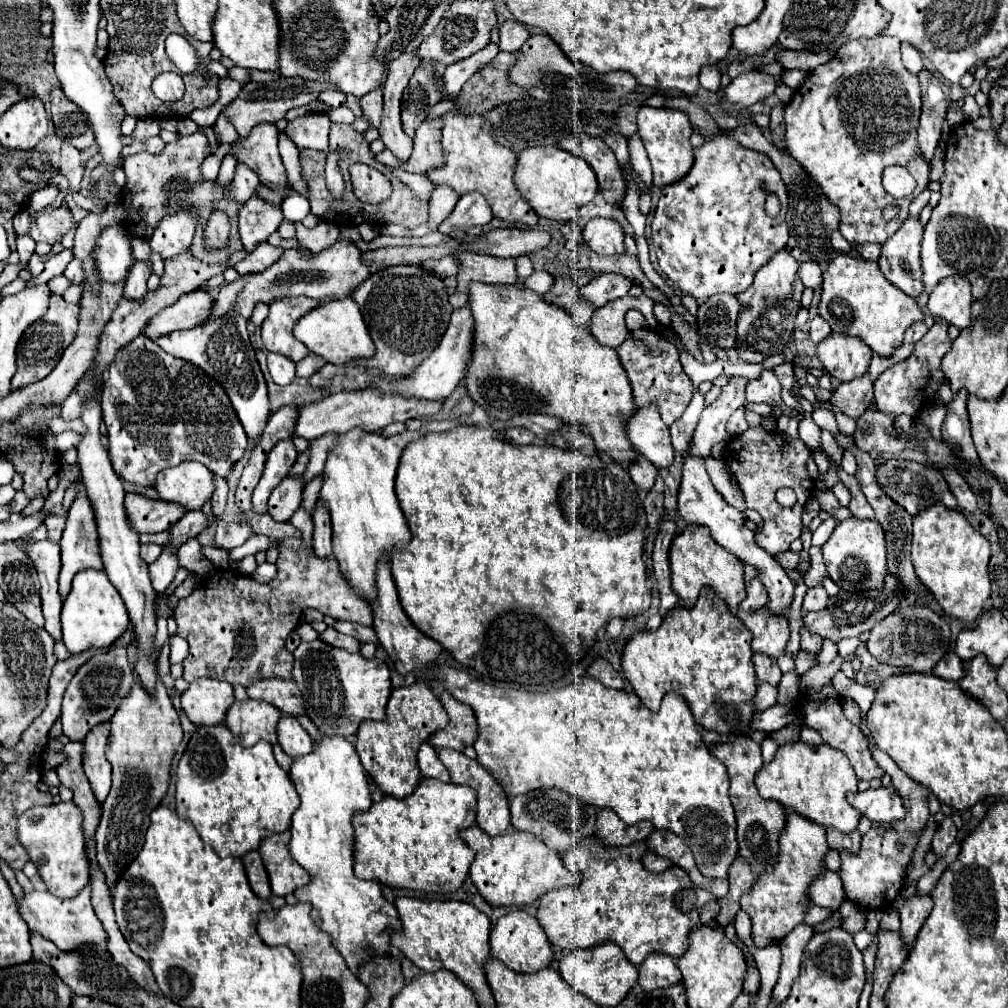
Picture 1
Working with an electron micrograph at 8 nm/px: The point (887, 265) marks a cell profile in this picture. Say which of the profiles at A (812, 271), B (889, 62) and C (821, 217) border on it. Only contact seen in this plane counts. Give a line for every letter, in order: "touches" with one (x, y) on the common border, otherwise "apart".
A: apart
B: touches (895, 231)
C: apart

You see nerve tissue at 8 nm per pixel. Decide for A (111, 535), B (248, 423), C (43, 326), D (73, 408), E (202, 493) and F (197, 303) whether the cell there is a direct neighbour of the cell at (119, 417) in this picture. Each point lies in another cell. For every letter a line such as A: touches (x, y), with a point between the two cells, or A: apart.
A: touches (100, 404)
B: touches (211, 378)
C: apart
D: apart
E: touches (182, 462)
F: touches (147, 337)

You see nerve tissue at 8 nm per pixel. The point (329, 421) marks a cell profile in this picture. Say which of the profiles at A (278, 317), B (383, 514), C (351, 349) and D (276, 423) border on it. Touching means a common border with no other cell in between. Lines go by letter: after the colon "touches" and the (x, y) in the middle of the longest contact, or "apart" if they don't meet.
A: apart
B: touches (362, 427)
C: apart
D: touches (293, 421)

